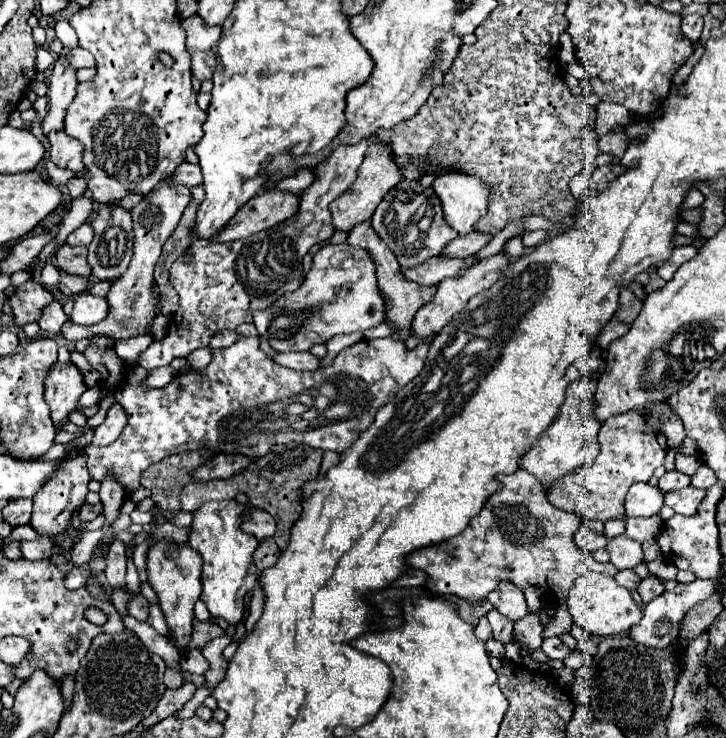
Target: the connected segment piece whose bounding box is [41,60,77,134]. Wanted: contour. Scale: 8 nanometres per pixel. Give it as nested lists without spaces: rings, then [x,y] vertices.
[[[61,60],[53,66],[51,80],[49,80],[49,110],[41,120],[45,134],[65,128],[65,122],[63,122],[65,112],[73,102],[75,94],[77,94],[75,70],[65,60]]]

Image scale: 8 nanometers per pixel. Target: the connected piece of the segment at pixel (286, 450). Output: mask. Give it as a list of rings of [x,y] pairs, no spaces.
[[[277,444],[277,448],[273,448],[271,452],[267,452],[253,464],[249,464],[243,472],[239,472],[231,480],[211,480],[203,484],[189,484],[185,492],[181,494],[183,512],[193,512],[205,500],[227,500],[227,498],[235,498],[237,492],[243,492],[247,494],[249,502],[255,508],[263,508],[275,518],[277,532],[273,538],[279,544],[279,548],[285,548],[289,538],[289,528],[301,516],[299,488],[305,480],[319,474],[321,456],[323,456],[323,450],[317,450],[305,444]]]

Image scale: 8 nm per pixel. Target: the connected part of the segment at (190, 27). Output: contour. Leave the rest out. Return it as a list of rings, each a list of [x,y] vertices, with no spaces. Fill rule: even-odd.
[[[191,16],[183,20],[181,26],[187,36],[187,52],[191,54],[193,76],[199,80],[209,80],[213,76],[213,68],[217,66],[213,44],[219,42],[221,28],[205,26],[199,16]]]

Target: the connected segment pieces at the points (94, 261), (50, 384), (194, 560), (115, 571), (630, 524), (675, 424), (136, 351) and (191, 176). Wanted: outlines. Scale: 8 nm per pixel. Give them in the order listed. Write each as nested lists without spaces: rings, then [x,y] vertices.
[[[99,206],[99,216],[91,222],[95,236],[89,244],[89,266],[97,280],[117,280],[131,262],[133,256],[133,224],[129,210],[121,206]]]
[[[55,364],[45,380],[45,402],[51,408],[51,420],[55,430],[63,430],[63,426],[69,422],[69,414],[77,410],[79,398],[85,392],[83,376],[79,368],[69,364]]]
[[[153,544],[147,552],[147,582],[159,598],[159,606],[165,614],[169,636],[181,654],[187,654],[193,632],[193,606],[201,596],[201,556],[197,556],[187,544]]]
[[[115,540],[109,548],[109,554],[107,554],[107,568],[105,568],[105,574],[107,574],[107,580],[111,586],[117,586],[121,590],[127,592],[127,586],[125,586],[125,544],[121,540]]]
[[[651,516],[651,518],[627,518],[627,528],[625,528],[625,536],[629,538],[637,538],[641,542],[645,540],[653,540],[659,536],[661,532],[661,516]]]
[[[679,418],[669,420],[669,422],[665,424],[665,428],[661,428],[661,432],[665,434],[667,446],[669,446],[671,450],[677,450],[677,448],[683,444],[683,440],[685,440],[685,430],[683,430],[683,424],[681,424]]]
[[[135,336],[135,338],[127,338],[127,340],[119,340],[117,342],[117,354],[127,364],[137,364],[139,354],[145,352],[151,342],[153,342],[153,336]]]
[[[181,162],[177,166],[177,170],[169,176],[171,182],[187,186],[189,190],[193,190],[195,186],[203,184],[203,176],[201,176],[201,168],[197,164],[189,164],[189,162]]]

